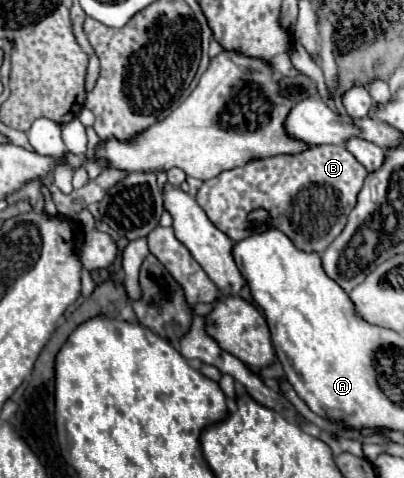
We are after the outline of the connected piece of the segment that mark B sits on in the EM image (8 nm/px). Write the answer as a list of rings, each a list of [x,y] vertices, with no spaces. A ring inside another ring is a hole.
[[[312,146],[304,154],[296,154],[296,158],[264,158],[236,170],[226,170],[224,174],[218,174],[202,184],[196,202],[206,212],[210,222],[234,242],[236,238],[244,238],[244,230],[248,230],[248,212],[264,206],[272,214],[272,226],[280,226],[280,230],[284,230],[284,234],[288,234],[300,250],[324,252],[346,226],[346,216],[356,206],[356,198],[366,176],[368,172],[364,166],[360,166],[360,162],[344,146]]]

